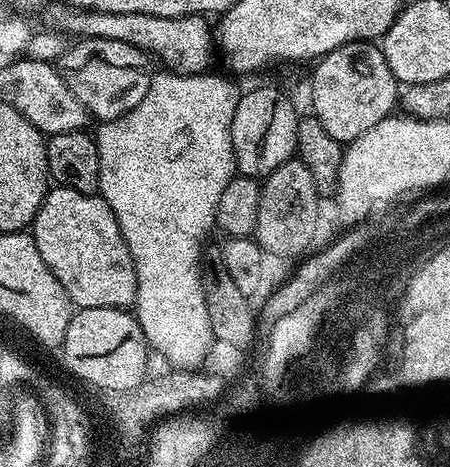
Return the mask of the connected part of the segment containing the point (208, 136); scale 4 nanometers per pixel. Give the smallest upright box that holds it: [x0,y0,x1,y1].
[95,71,241,365]

